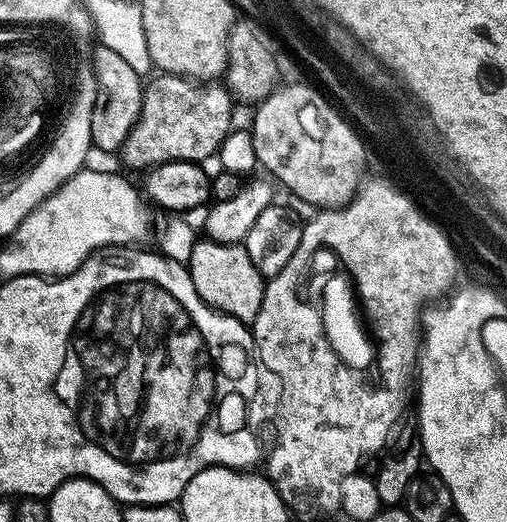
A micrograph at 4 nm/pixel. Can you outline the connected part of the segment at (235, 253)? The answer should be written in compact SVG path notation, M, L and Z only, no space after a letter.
M210 239L196 240L191 249L191 257L185 264L191 270L197 295L201 295L201 299L210 309L228 313L233 319L244 323L255 322L257 311L261 311L265 278L254 267L243 243L226 245Z

